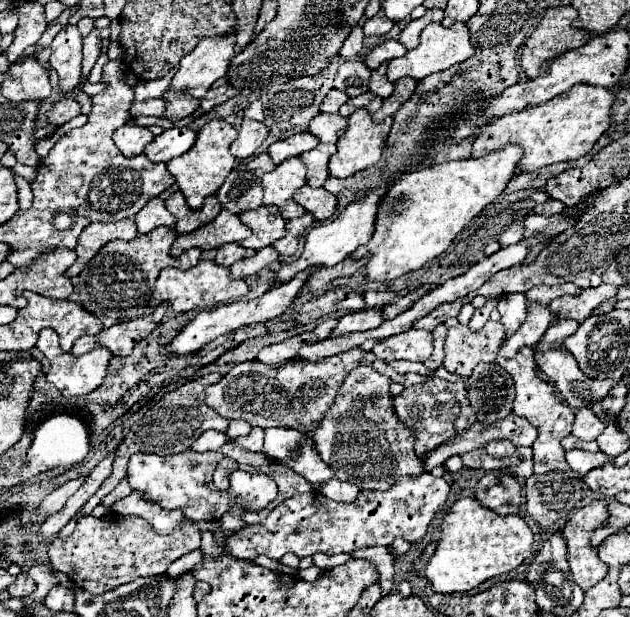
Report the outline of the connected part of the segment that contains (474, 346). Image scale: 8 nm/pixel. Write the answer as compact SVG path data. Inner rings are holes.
M489 320L479 332L471 332L467 326L457 324L447 330L445 362L443 366L461 378L467 378L475 364L493 362L505 340L501 322Z

